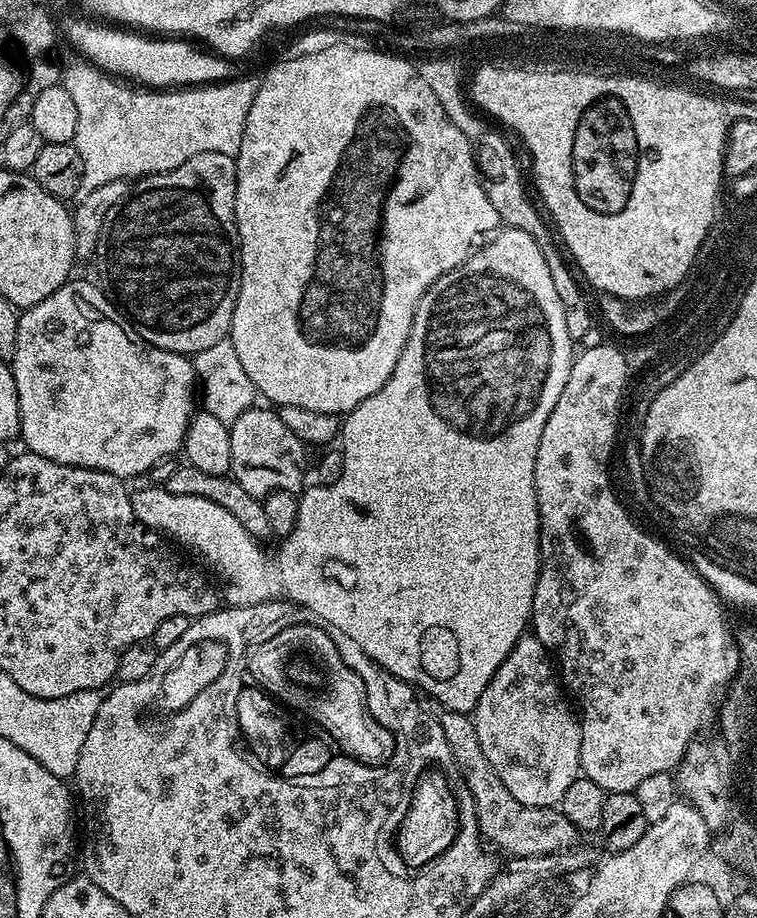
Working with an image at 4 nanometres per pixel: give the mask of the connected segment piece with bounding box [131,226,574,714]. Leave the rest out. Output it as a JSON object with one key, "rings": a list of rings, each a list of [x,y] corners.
{"rings":[[[505,226],[489,240],[492,241],[485,248],[477,247],[469,259],[444,276],[439,276],[422,294],[414,310],[406,346],[402,346],[402,354],[398,354],[398,362],[394,362],[390,378],[386,378],[382,390],[370,394],[370,398],[343,417],[344,465],[338,482],[303,489],[298,518],[290,534],[279,541],[280,548],[267,552],[260,545],[263,543],[251,536],[242,522],[230,514],[230,510],[222,510],[222,506],[206,498],[170,494],[164,486],[149,486],[131,493],[138,522],[169,541],[181,540],[202,559],[208,560],[209,566],[224,579],[222,600],[225,605],[244,607],[291,600],[312,611],[318,618],[338,626],[348,637],[354,638],[354,642],[358,642],[358,646],[362,646],[362,650],[366,650],[378,666],[415,686],[421,693],[429,692],[439,707],[465,714],[475,709],[482,690],[486,690],[490,678],[494,678],[498,666],[502,666],[518,638],[525,635],[532,619],[534,590],[540,573],[540,515],[534,490],[534,462],[538,458],[542,430],[546,430],[546,418],[550,418],[550,410],[554,410],[554,402],[558,402],[558,394],[562,394],[562,386],[566,386],[566,378],[570,378],[574,359],[574,341],[566,330],[566,307],[554,290],[550,269],[546,266],[546,258],[542,258],[538,243],[526,234],[526,230]]]}

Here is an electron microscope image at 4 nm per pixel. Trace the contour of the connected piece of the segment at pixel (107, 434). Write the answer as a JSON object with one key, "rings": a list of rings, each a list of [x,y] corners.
{"rings":[[[69,279],[50,298],[42,298],[33,308],[23,309],[19,313],[17,332],[17,349],[10,361],[10,367],[16,385],[18,386],[18,406],[20,407],[20,435],[19,439],[24,440],[23,447],[27,451],[38,454],[42,458],[50,458],[59,464],[69,464],[79,468],[93,468],[99,472],[108,472],[111,476],[129,478],[128,476],[140,476],[151,473],[152,468],[161,460],[171,457],[181,451],[184,435],[188,429],[188,421],[193,415],[192,396],[194,400],[194,385],[196,384],[196,372],[192,368],[191,359],[183,352],[171,352],[155,348],[148,344],[135,328],[126,319],[123,312],[116,307],[115,303],[106,295],[103,287],[91,284],[88,280]]]}

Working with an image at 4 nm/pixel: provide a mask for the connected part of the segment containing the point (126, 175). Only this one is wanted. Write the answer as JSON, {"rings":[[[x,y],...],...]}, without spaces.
{"rings":[[[89,62],[64,64],[62,83],[74,98],[78,109],[78,130],[74,141],[78,154],[82,154],[81,193],[98,190],[106,182],[115,180],[135,181],[145,176],[155,176],[158,172],[169,172],[182,162],[194,158],[199,152],[210,152],[218,156],[235,157],[242,146],[242,134],[246,126],[246,114],[250,114],[250,102],[254,102],[258,84],[254,79],[227,79],[207,86],[184,86],[179,90],[142,90],[127,88],[119,79],[97,68]]]}

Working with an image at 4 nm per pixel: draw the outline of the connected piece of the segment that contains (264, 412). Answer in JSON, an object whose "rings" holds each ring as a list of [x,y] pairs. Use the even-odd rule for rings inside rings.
{"rings":[[[260,407],[246,409],[230,425],[230,475],[239,482],[242,490],[250,490],[250,494],[261,498],[278,490],[296,492],[301,487],[299,464],[304,460],[306,445],[294,438],[294,434],[290,434],[290,429],[282,422],[279,411],[271,407]]]}

